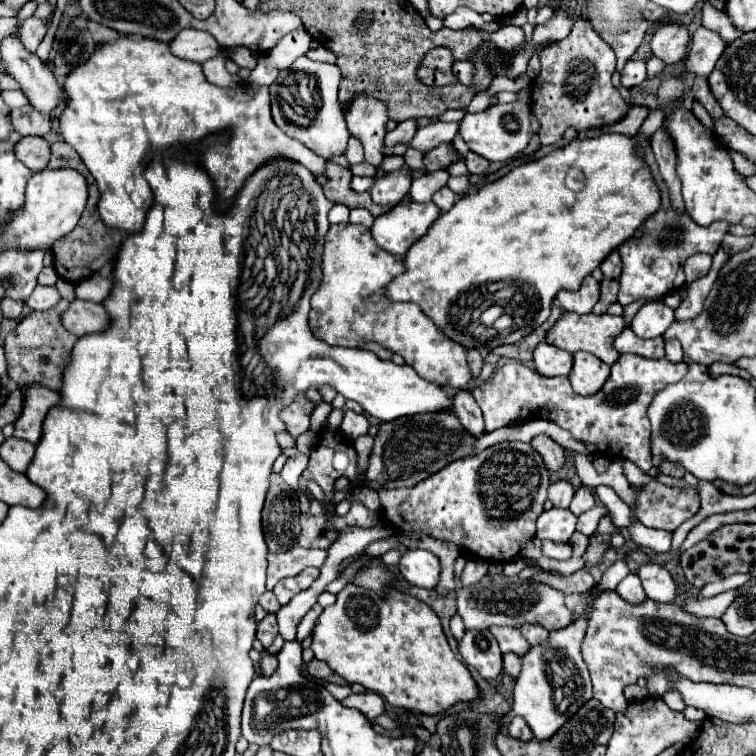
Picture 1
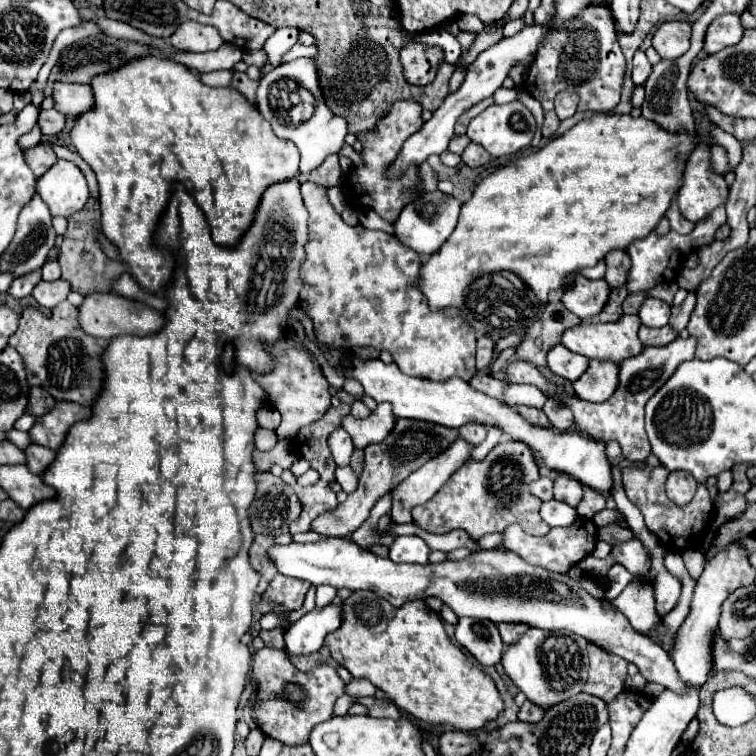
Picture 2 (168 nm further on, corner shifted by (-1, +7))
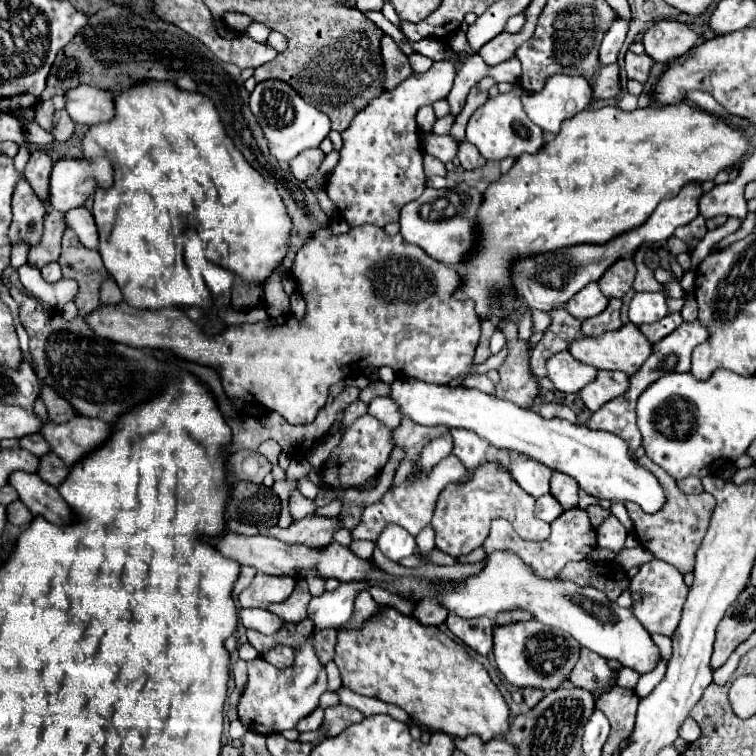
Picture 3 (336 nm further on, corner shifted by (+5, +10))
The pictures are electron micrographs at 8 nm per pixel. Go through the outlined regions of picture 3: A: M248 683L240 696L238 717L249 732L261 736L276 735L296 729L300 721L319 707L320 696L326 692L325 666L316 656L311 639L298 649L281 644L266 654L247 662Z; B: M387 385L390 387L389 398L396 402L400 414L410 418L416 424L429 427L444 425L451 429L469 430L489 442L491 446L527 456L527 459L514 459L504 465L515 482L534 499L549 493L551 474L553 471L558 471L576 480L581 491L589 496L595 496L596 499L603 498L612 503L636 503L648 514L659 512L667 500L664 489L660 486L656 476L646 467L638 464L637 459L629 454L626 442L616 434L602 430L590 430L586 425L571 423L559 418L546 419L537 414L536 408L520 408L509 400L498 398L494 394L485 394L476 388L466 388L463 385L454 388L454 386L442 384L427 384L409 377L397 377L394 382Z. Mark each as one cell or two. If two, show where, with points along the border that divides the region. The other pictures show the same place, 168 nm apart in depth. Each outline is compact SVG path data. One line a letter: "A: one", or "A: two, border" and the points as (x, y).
A: two, border (295, 649), (293, 663), (289, 667), (276, 667), (260, 657)
B: two, border (527, 459), (535, 459), (552, 471)

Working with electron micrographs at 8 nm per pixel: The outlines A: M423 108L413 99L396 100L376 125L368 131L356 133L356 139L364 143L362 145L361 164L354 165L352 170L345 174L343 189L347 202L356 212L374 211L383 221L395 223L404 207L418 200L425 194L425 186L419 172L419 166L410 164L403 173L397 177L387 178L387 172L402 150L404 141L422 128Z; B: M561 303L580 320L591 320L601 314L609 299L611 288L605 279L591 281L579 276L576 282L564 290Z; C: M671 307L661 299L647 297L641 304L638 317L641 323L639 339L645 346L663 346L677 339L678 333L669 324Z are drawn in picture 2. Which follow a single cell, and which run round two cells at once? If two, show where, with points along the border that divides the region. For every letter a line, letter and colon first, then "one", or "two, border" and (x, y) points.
A: one
B: one
C: two, border (642, 324), (652, 327), (668, 324)

